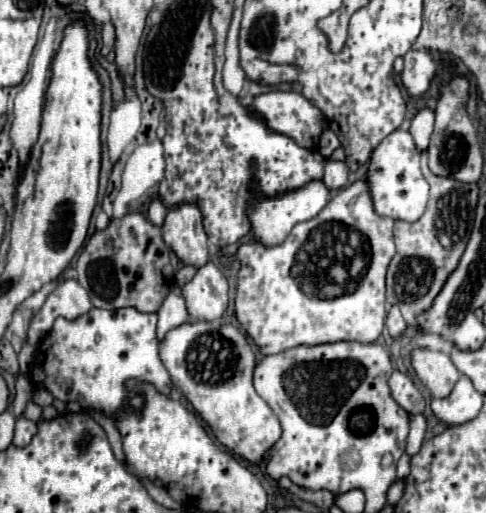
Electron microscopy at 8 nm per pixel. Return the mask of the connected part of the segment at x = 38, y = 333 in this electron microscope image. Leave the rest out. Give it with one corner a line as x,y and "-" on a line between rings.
64,280
58,284
56,290
52,290
44,302
44,306
34,314
30,330
28,330
28,342
32,346
38,346
40,340
50,332
54,320
58,316
64,316
66,320
74,320
80,314
86,314
92,308
90,296
86,290
78,284
78,280

